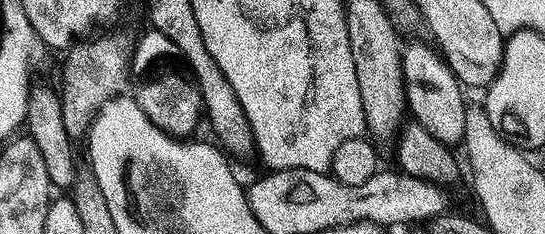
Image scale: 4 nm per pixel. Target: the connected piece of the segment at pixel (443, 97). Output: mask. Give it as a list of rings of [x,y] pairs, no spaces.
[[[414,40],[411,44],[401,45],[406,107],[409,115],[417,124],[424,126],[424,130],[428,130],[432,138],[447,146],[461,145],[466,134],[468,111],[466,100],[462,97],[463,85],[454,77],[454,71],[446,65],[445,59],[429,43],[427,44]]]

